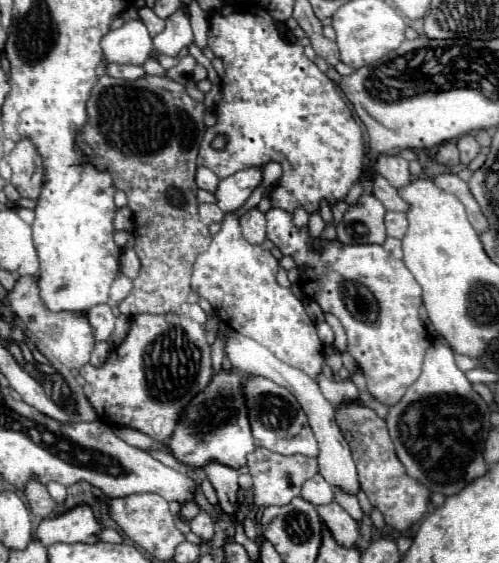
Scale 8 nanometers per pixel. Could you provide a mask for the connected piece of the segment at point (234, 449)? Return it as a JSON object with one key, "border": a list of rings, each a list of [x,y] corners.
{"border":[[[221,371],[213,377],[203,393],[199,393],[185,409],[173,437],[167,441],[169,451],[179,457],[181,463],[189,467],[203,467],[209,461],[219,461],[233,469],[245,465],[247,455],[255,449],[255,441],[251,435],[245,395],[241,391],[247,375],[239,371]]]}

